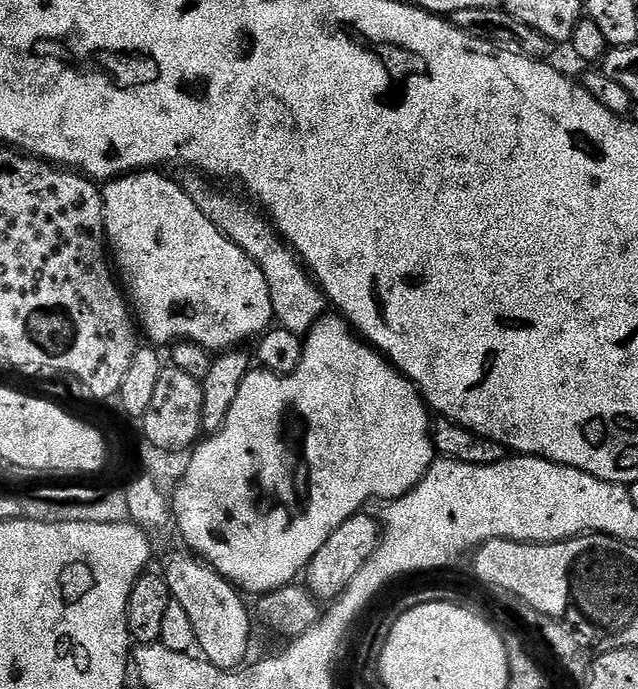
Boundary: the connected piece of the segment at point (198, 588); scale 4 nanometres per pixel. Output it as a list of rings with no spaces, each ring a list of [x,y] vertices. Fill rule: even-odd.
[[[183,551],[172,552],[165,558],[162,575],[165,582],[170,586],[172,598],[185,608],[186,614],[190,614],[190,622],[194,625],[196,648],[199,655],[219,668],[225,670],[239,669],[249,659],[249,657],[247,658],[248,639],[252,636],[252,620],[248,617],[247,606],[244,605],[243,598],[245,599],[245,597],[241,595],[232,581],[218,575],[209,564],[204,563],[203,559],[197,558],[191,551]]]

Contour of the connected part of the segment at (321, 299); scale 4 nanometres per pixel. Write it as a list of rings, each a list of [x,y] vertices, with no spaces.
[[[196,179],[200,180],[187,181],[186,187],[194,203],[202,210],[202,214],[206,214],[206,218],[210,218],[210,222],[214,222],[214,226],[218,226],[218,230],[222,230],[222,234],[226,234],[226,238],[230,238],[230,242],[234,242],[234,246],[238,246],[246,255],[254,258],[254,262],[260,267],[262,274],[266,274],[266,286],[270,288],[270,302],[275,323],[291,332],[307,334],[326,312],[326,297],[320,291],[316,281],[312,279],[308,269],[304,267],[296,253],[280,239],[271,223],[251,203],[245,202],[243,199],[240,201],[236,196],[227,196],[224,192],[215,192],[211,188],[213,185],[207,179]]]

